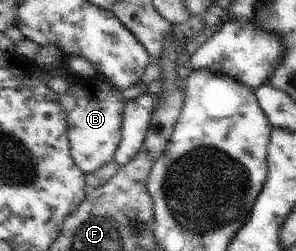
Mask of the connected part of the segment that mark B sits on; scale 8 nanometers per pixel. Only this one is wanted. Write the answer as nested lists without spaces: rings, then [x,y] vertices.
[[[67,76],[66,79],[69,84],[69,94],[77,98],[77,104],[67,115],[67,136],[70,140],[71,156],[79,170],[86,175],[113,160],[121,140],[126,99],[119,91],[105,83],[101,76],[96,78]]]

